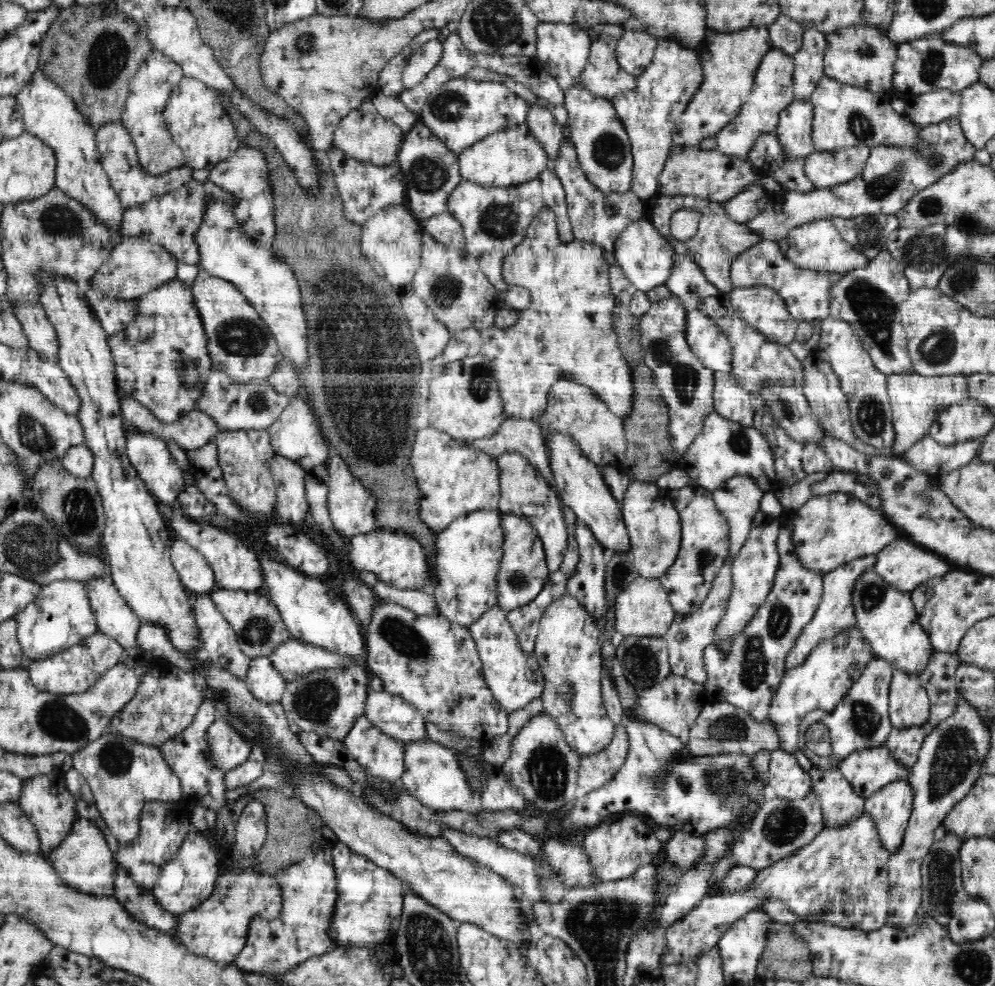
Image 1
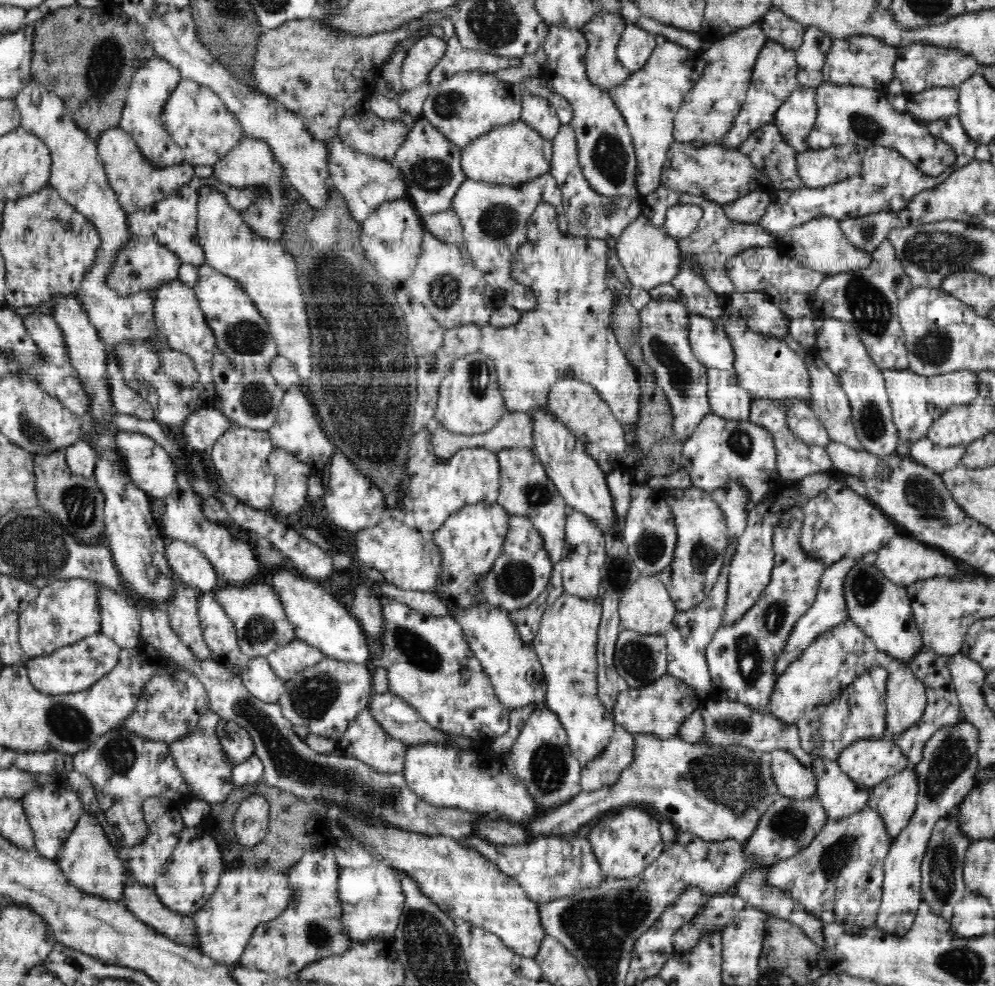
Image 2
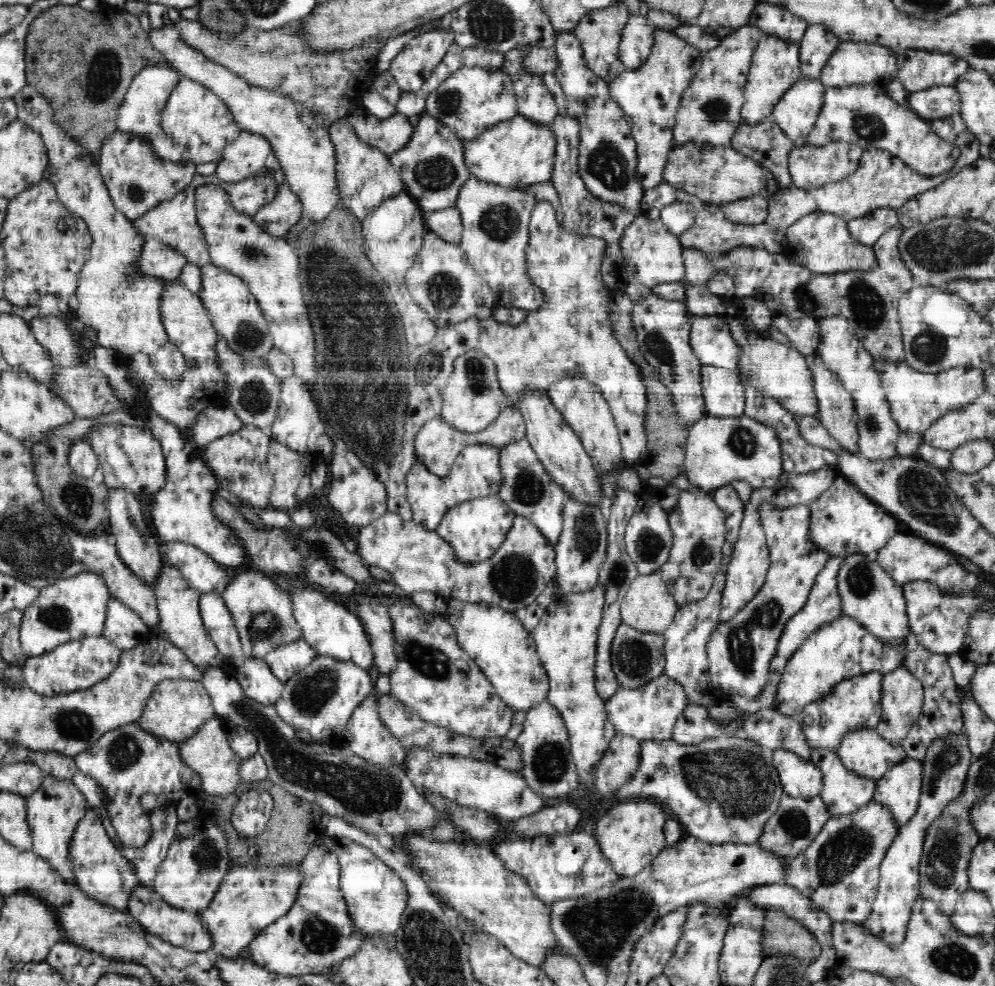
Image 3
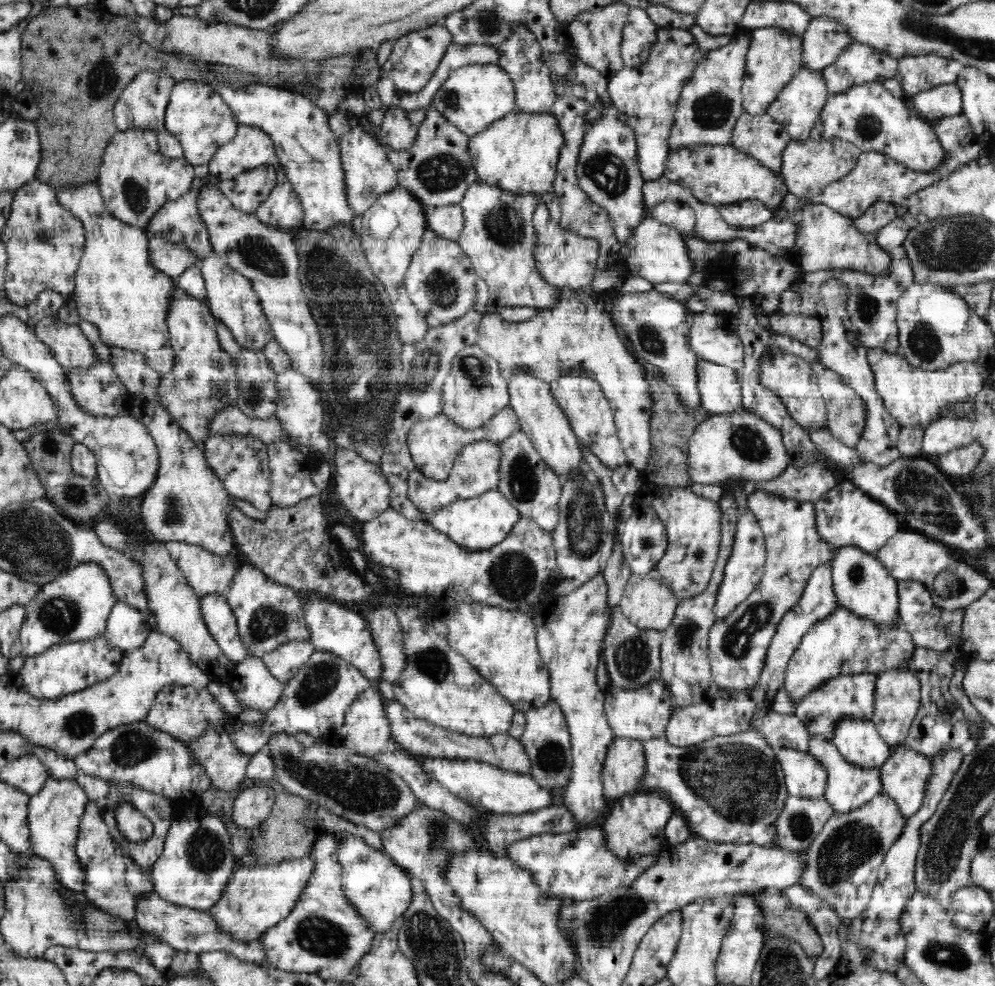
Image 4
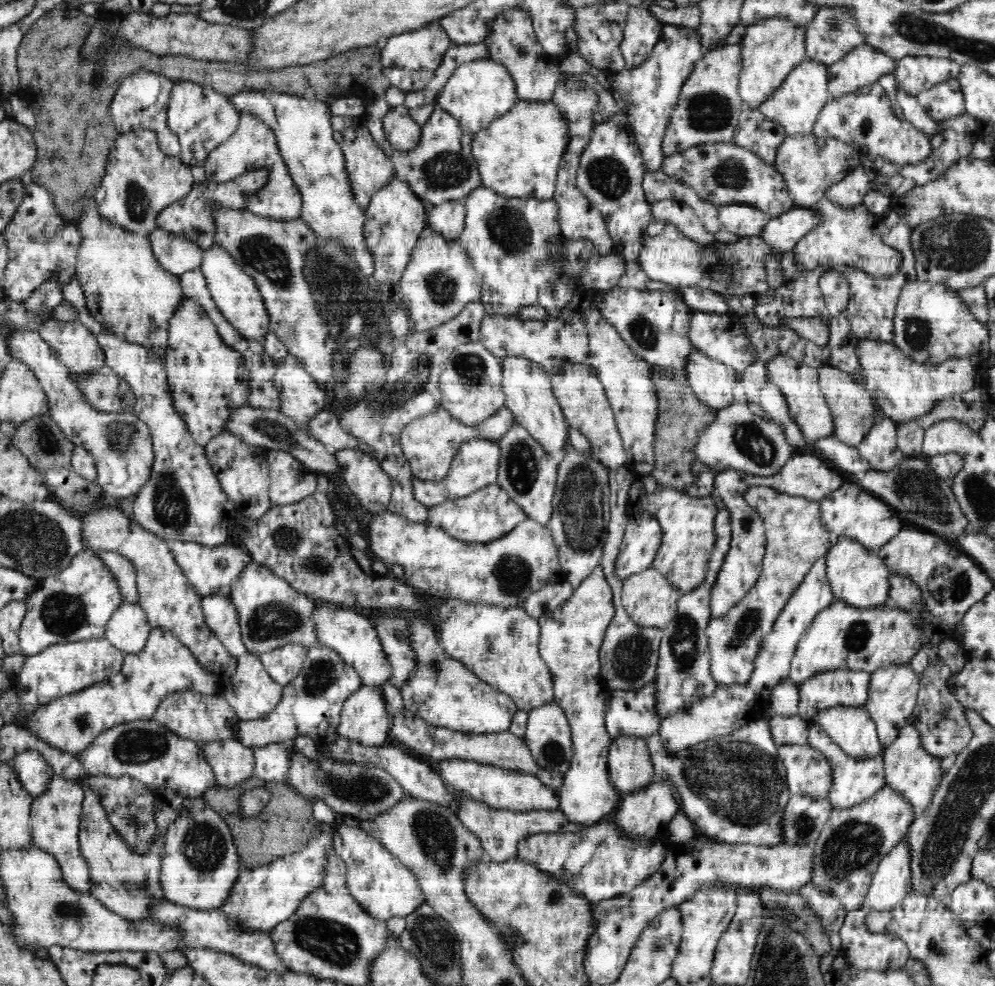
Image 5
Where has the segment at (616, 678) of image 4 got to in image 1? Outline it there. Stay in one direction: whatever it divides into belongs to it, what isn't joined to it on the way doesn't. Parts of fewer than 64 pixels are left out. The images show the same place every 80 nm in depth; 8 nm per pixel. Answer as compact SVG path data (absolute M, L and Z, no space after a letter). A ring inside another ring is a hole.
M624 637L615 652L622 674L636 689L651 689L672 675L663 637Z

